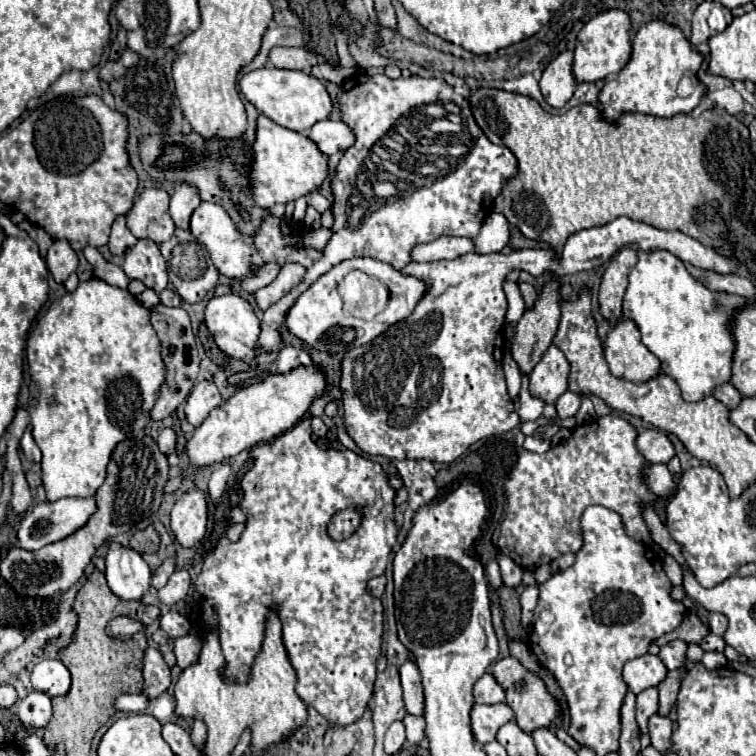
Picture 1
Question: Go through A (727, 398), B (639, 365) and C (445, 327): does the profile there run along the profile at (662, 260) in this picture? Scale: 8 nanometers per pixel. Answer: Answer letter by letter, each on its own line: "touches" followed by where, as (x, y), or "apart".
A: touches (718, 385)
B: touches (642, 342)
C: touches (665, 250)

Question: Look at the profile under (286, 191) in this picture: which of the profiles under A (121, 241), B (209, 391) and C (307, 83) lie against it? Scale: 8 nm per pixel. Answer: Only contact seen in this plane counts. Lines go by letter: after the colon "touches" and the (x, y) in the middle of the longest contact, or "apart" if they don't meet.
A: apart
B: apart
C: touches (282, 125)

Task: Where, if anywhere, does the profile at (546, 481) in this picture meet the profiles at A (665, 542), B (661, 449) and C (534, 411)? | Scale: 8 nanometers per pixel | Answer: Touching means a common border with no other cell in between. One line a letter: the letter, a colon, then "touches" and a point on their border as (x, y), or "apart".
A: touches (647, 525)
B: touches (638, 449)
C: apart

